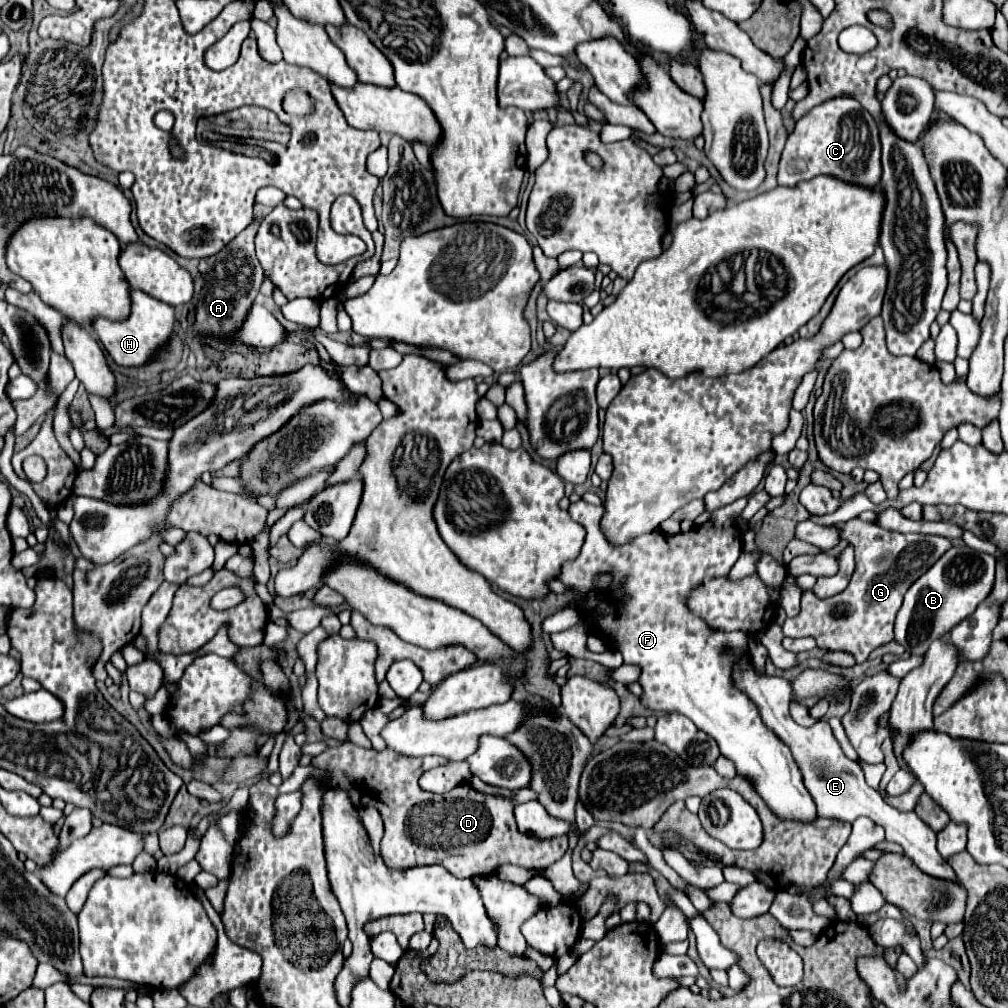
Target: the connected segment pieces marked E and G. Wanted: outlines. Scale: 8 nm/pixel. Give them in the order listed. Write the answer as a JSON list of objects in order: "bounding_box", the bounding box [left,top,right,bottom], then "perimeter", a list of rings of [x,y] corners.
[{"bounding_box":[732,655,960,883],"perimeter":[[[742,655],[736,661],[732,677],[736,681],[736,687],[742,689],[756,703],[764,723],[790,747],[792,757],[802,773],[804,787],[810,791],[820,817],[830,817],[830,819],[840,819],[840,821],[850,821],[850,823],[856,821],[858,817],[870,817],[872,821],[876,821],[878,825],[882,825],[886,829],[886,839],[892,843],[898,843],[904,849],[906,857],[912,859],[912,863],[920,871],[924,871],[926,875],[932,875],[936,879],[954,879],[956,883],[960,883],[956,879],[950,863],[946,859],[942,859],[942,855],[936,849],[936,833],[914,811],[902,813],[902,811],[890,807],[888,803],[884,803],[884,799],[880,797],[880,793],[876,789],[866,785],[862,767],[858,763],[850,761],[842,753],[838,741],[832,735],[830,725],[824,719],[822,719],[822,725],[816,725],[816,727],[800,727],[798,723],[794,723],[794,719],[788,713],[790,683],[786,679],[758,675],[754,671],[752,663],[746,659],[746,655]]]},{"bounding_box":[782,519,952,663],"perimeter":[[[856,519],[856,571],[850,585],[830,599],[818,599],[812,591],[804,591],[800,613],[794,619],[786,619],[782,625],[784,637],[814,637],[820,649],[844,651],[850,653],[856,663],[864,663],[876,647],[886,645],[894,639],[894,619],[908,587],[918,577],[922,577],[950,547],[952,543],[944,537],[912,533],[902,535],[882,529],[880,525]]]}]

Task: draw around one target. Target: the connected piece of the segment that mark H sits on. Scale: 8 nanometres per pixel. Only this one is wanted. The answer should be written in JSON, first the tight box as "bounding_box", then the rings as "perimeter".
{"bounding_box":[92,289,176,367],"perimeter":[[[132,289],[130,301],[132,301],[132,307],[130,307],[128,319],[116,321],[116,323],[112,323],[110,319],[96,319],[96,323],[92,323],[92,329],[94,329],[96,337],[100,339],[100,343],[106,347],[108,355],[118,365],[142,367],[146,361],[152,359],[152,353],[170,339],[172,329],[176,325],[176,315],[168,303],[152,299],[150,295],[144,295],[144,291]]]}

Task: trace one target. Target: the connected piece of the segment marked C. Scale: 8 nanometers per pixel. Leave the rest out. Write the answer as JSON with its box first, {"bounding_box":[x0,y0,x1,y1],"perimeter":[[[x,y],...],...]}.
{"bounding_box":[778,99,880,187],"perimeter":[[[830,99],[820,107],[808,111],[788,135],[780,169],[778,185],[794,187],[800,181],[814,179],[818,175],[832,175],[844,183],[860,187],[878,187],[880,165],[880,137],[874,117],[860,107],[856,99]]]}

